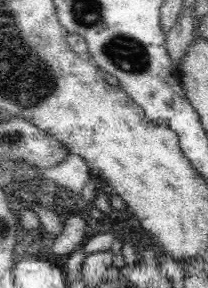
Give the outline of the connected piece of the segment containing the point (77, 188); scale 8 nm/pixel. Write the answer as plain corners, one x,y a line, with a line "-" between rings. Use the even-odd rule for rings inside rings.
70,152
61,164
47,170
39,169
38,172
49,182
64,186
73,193
81,193
81,190
87,186
90,176
85,159

